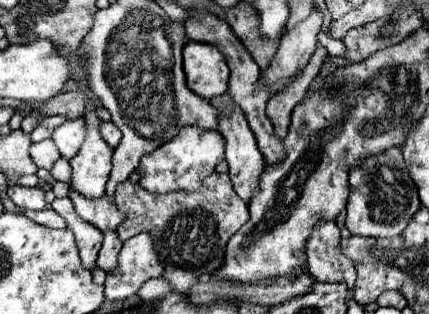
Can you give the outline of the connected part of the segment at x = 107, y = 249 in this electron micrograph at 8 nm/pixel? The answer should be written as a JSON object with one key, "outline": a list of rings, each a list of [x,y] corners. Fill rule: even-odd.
{"outline":[[[114,230],[106,232],[104,234],[104,244],[102,244],[102,250],[98,254],[98,266],[102,270],[112,270],[116,266],[116,258],[120,254],[120,248],[122,248],[122,240],[118,238],[118,234]]]}

